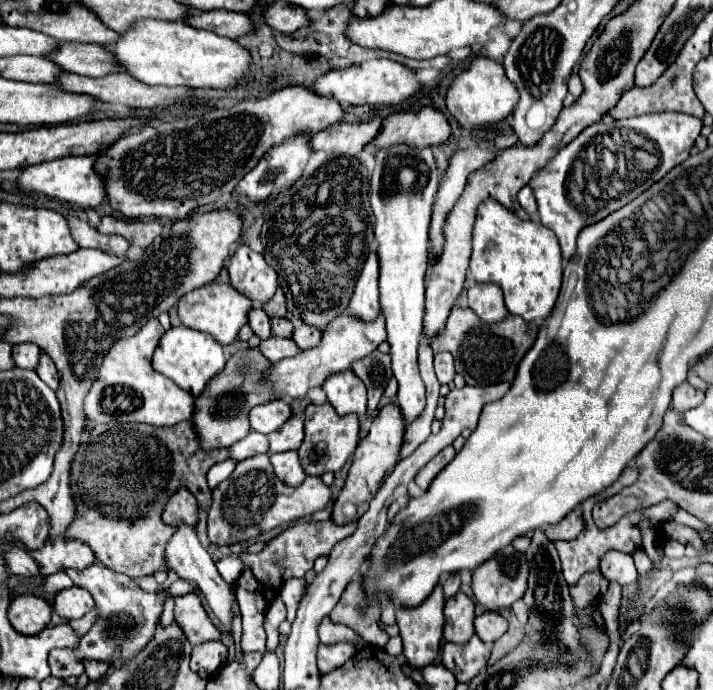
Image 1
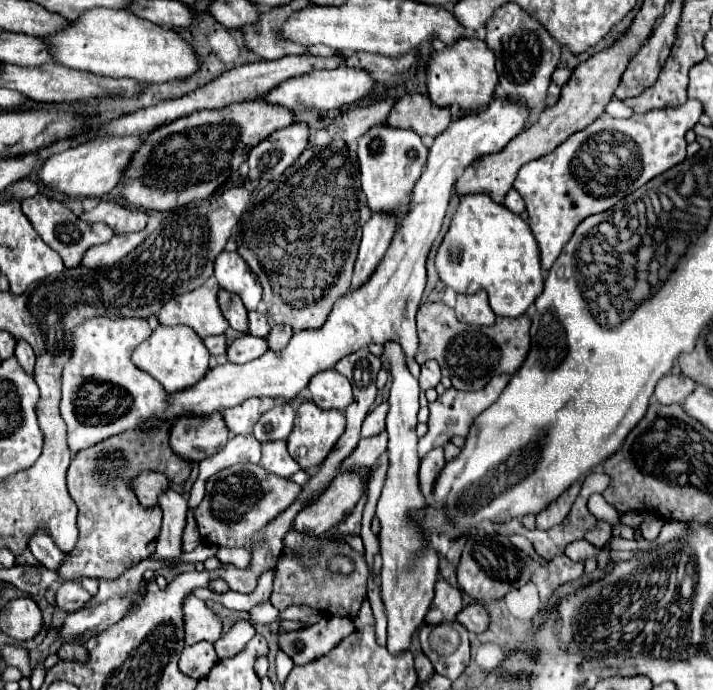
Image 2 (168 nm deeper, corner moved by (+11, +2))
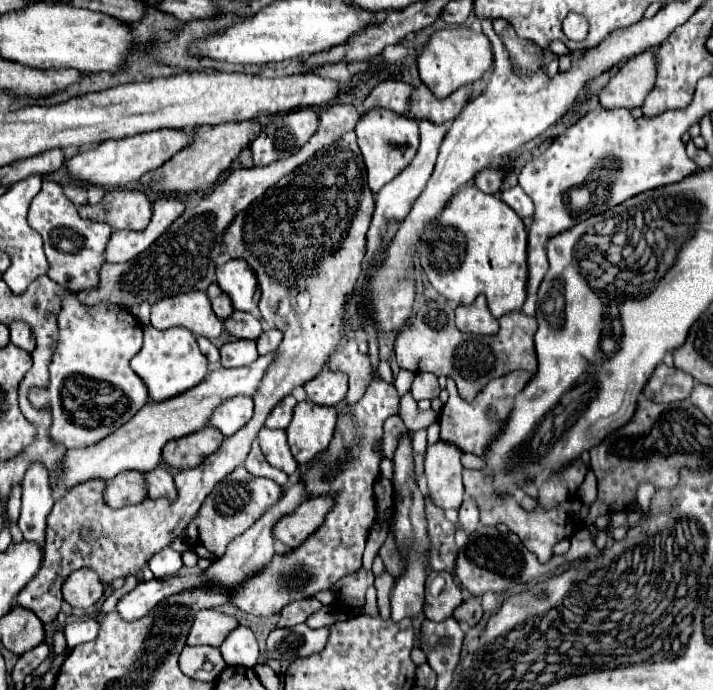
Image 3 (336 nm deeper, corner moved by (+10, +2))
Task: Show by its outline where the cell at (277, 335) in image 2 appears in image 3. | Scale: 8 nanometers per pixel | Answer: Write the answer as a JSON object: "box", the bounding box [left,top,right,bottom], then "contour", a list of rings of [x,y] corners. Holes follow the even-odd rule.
{"box":[256,331,282,355],"contour":[[[264,331],[258,339],[256,339],[256,349],[258,349],[258,355],[266,355],[266,353],[272,353],[278,349],[282,341],[282,333],[280,331]]]}

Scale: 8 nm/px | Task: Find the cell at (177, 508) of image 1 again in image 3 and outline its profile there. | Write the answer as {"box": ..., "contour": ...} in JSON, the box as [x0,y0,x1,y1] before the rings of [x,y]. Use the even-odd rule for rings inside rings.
{"box":[104,471,146,509],"contour":[[[122,471],[106,481],[104,503],[112,509],[140,503],[146,497],[146,485],[142,483],[140,471]]]}

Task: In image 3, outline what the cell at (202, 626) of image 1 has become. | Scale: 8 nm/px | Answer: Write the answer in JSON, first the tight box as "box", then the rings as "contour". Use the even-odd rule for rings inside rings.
{"box":[188,609,238,647],"contour":[[[202,609],[198,611],[194,625],[188,635],[188,645],[210,645],[220,647],[224,639],[238,627],[236,617],[218,613],[214,609]]]}

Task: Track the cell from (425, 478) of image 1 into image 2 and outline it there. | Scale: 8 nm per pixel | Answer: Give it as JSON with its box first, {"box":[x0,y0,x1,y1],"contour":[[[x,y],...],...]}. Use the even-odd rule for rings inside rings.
{"box":[419,447,445,497],"contour":[[[437,447],[435,451],[429,451],[423,459],[421,459],[421,467],[419,467],[419,487],[421,493],[425,497],[431,495],[431,487],[439,475],[439,471],[445,465],[445,457],[443,457],[443,449]]]}

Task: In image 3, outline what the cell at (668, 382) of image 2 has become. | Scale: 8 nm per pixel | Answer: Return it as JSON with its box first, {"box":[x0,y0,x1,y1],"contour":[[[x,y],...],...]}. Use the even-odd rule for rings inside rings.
{"box":[642,363,694,403],"contour":[[[660,363],[642,389],[642,395],[654,403],[672,403],[686,399],[694,389],[694,377]]]}

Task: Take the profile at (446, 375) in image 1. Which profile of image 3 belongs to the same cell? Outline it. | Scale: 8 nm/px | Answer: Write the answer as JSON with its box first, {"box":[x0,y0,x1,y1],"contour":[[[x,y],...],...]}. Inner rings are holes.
{"box":[410,373,440,401],"contour":[[[416,373],[410,393],[416,401],[420,401],[420,399],[430,399],[432,401],[440,393],[438,377],[434,373]]]}

